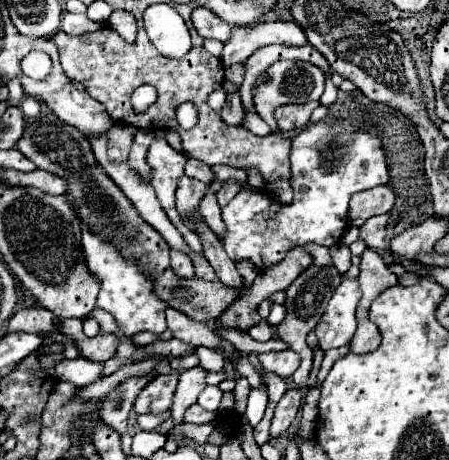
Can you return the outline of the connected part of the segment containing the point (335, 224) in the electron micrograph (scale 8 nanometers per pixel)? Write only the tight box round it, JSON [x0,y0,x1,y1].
[221,116,389,270]

